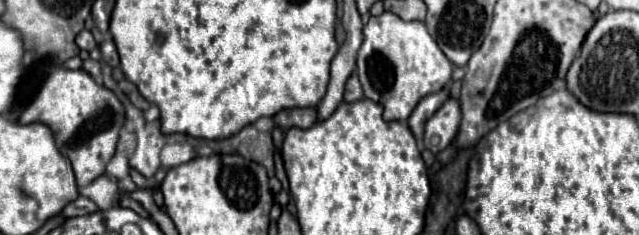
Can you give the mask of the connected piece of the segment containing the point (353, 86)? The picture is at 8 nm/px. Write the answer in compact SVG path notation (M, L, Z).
M352 73L350 79L348 79L348 83L346 83L344 99L352 103L352 101L358 101L358 99L362 99L362 97L364 97L364 95L362 95L362 87L360 87L360 83L358 83L358 75Z

